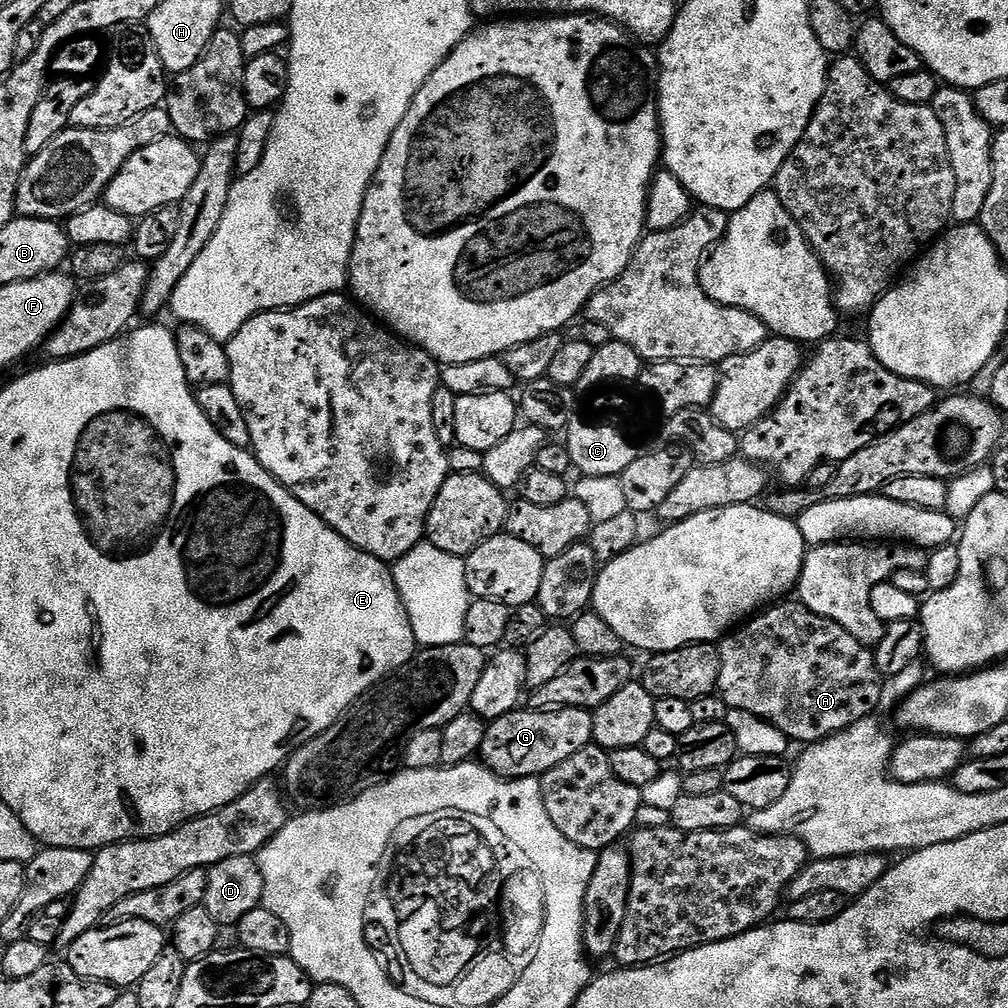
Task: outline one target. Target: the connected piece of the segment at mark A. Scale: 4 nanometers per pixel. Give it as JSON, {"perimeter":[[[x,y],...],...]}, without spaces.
{"perimeter":[[[776,602],[771,606],[765,607],[759,614],[753,615],[747,622],[741,623],[739,627],[728,633],[719,641],[720,650],[720,669],[718,670],[718,695],[725,701],[729,708],[734,710],[746,710],[746,714],[754,714],[782,730],[782,734],[788,736],[789,741],[796,742],[801,740],[801,745],[811,746],[819,744],[821,740],[828,739],[838,732],[847,732],[855,724],[867,721],[868,716],[875,708],[881,707],[880,690],[882,687],[882,677],[876,671],[876,658],[873,649],[868,648],[854,634],[846,634],[838,622],[834,622],[825,616],[814,614],[802,603],[793,602],[793,604],[784,604],[788,602]]]}

